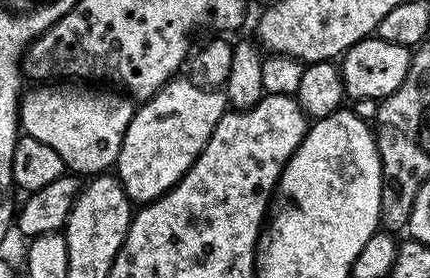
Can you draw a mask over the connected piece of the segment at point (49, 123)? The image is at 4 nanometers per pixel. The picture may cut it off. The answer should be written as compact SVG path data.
M39 83L29 89L19 102L22 132L53 147L72 174L99 175L118 162L125 131L137 108L130 96L83 83Z

